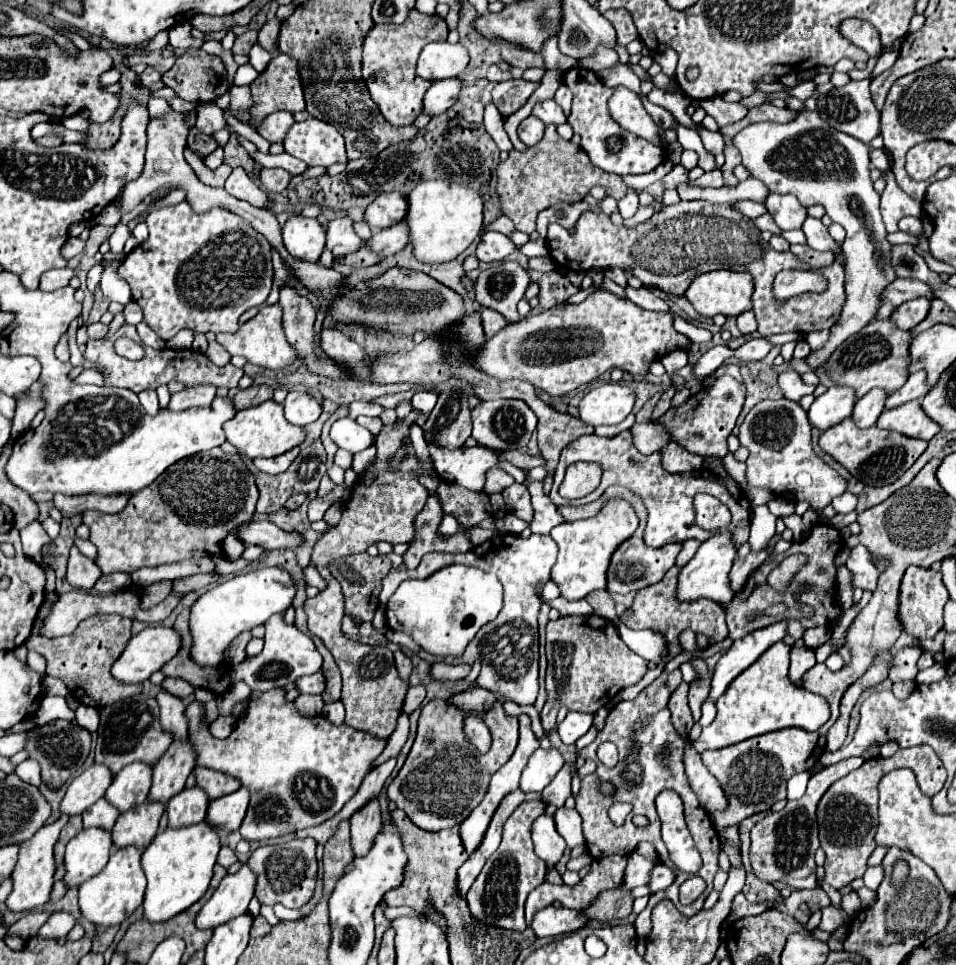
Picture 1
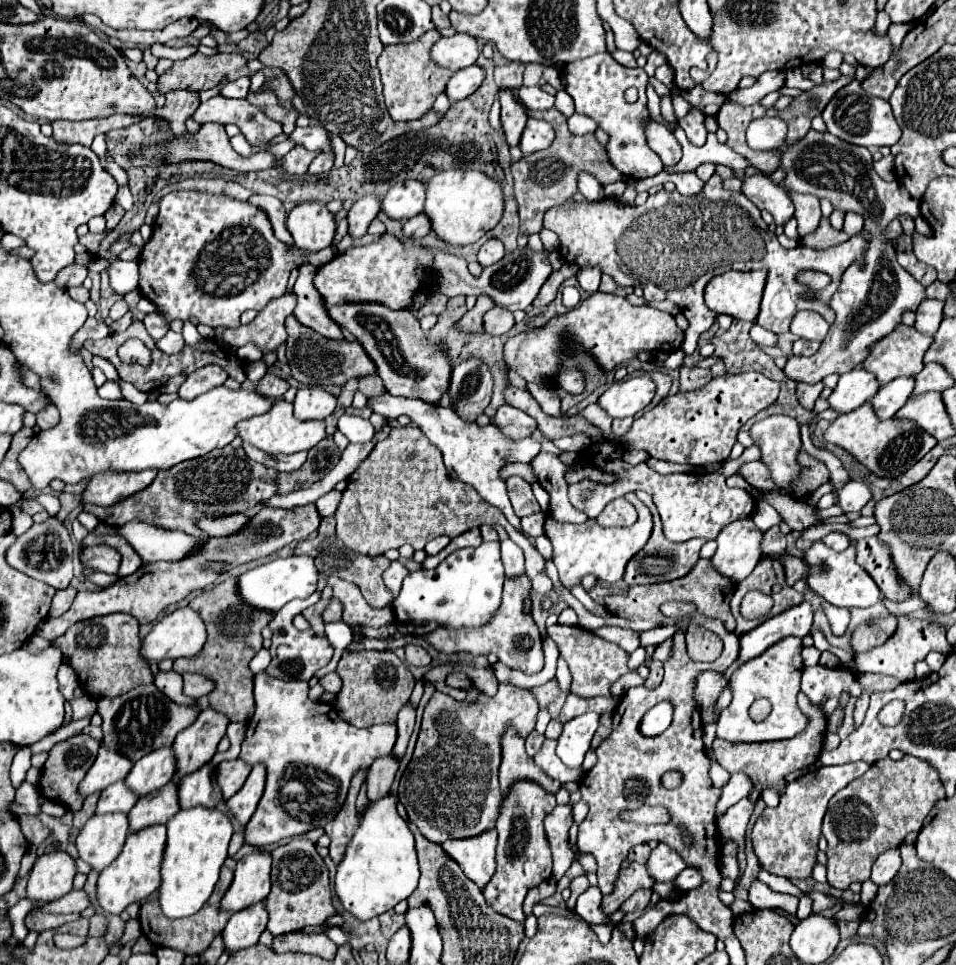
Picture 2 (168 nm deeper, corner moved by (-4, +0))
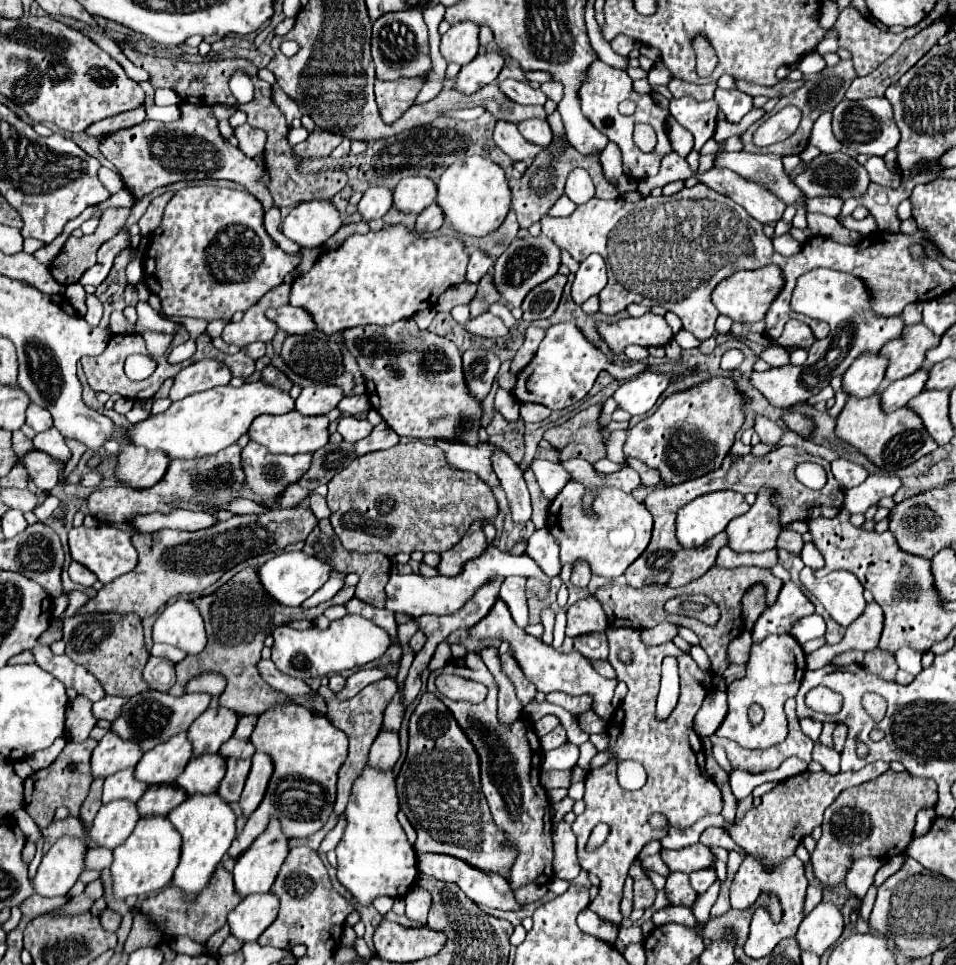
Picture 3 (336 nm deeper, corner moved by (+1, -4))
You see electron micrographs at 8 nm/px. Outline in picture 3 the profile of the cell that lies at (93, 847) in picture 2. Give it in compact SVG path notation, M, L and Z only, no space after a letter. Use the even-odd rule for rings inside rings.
M129 799L111 801L99 809L91 827L91 839L99 847L115 849L133 833L139 819L141 817L133 801Z

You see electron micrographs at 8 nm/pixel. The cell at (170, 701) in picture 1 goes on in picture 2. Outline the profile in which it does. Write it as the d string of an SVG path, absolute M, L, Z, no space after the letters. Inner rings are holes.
M158 671L158 675L154 677L154 685L156 685L170 701L174 701L176 705L194 707L194 703L196 703L192 697L186 697L186 695L182 693L182 675L178 675L176 671L168 671L168 673Z

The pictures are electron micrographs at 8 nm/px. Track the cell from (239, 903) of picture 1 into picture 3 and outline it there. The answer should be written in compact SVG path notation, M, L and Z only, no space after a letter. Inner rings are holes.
M271 819L265 833L237 859L233 875L241 897L249 893L267 893L289 853L289 837L281 831L279 819Z

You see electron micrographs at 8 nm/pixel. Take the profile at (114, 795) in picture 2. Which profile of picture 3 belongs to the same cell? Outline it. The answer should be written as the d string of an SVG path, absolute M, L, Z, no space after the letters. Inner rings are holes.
M121 769L119 773L113 773L105 779L103 803L115 801L115 799L139 801L145 791L147 791L147 783L137 781L133 775L133 769Z

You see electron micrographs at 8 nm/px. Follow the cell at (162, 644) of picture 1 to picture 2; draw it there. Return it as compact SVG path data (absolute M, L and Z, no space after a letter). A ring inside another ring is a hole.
M184 607L162 617L152 627L142 641L140 657L148 665L158 665L164 659L174 661L178 657L194 657L204 641L206 629L202 619L190 607Z

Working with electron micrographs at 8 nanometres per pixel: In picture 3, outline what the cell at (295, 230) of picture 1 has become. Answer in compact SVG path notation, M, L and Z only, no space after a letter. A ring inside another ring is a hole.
M313 199L291 209L283 221L283 235L301 247L321 247L341 225L341 213L329 199Z

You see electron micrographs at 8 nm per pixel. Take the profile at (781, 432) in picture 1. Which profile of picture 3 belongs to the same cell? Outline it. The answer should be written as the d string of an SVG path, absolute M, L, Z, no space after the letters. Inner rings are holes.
M755 415L755 427L753 429L761 437L761 441L769 443L769 445L775 445L779 441L779 437L783 435L783 429L777 423L769 421L765 415Z

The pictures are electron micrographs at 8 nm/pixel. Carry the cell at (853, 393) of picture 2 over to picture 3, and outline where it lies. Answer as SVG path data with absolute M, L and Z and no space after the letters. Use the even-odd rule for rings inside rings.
M879 353L859 355L843 375L843 389L855 397L869 397L877 393L885 377L887 365L889 359Z

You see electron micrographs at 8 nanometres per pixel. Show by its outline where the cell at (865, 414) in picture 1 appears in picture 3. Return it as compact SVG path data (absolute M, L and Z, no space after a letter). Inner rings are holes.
M921 367L917 373L913 373L913 377L905 377L901 381L893 381L885 387L885 391L881 393L881 407L891 413L899 407L905 407L915 395L919 395L925 387L925 381L929 379L929 369Z

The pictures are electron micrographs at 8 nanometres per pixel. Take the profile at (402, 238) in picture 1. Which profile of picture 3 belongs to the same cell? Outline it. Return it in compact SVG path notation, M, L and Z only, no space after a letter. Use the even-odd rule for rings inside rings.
M437 203L429 205L419 217L417 217L417 231L419 233L433 233L437 231L445 221L445 215Z

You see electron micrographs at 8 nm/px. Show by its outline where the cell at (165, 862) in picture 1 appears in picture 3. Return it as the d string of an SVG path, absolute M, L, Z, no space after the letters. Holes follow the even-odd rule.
M195 793L187 801L183 801L179 807L175 807L167 817L183 837L181 861L179 861L179 867L175 869L171 883L177 885L179 889L183 889L187 901L193 901L195 895L201 893L201 889L205 889L217 863L223 859L223 855L231 847L231 843L235 839L235 819L237 817L235 817L235 811L231 809L231 805L225 799L217 797L217 793L211 793L211 795Z

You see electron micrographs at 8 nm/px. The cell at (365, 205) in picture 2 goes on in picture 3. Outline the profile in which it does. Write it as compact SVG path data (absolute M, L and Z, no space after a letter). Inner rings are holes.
M369 187L359 201L359 213L365 221L383 217L393 205L393 191L389 187Z

